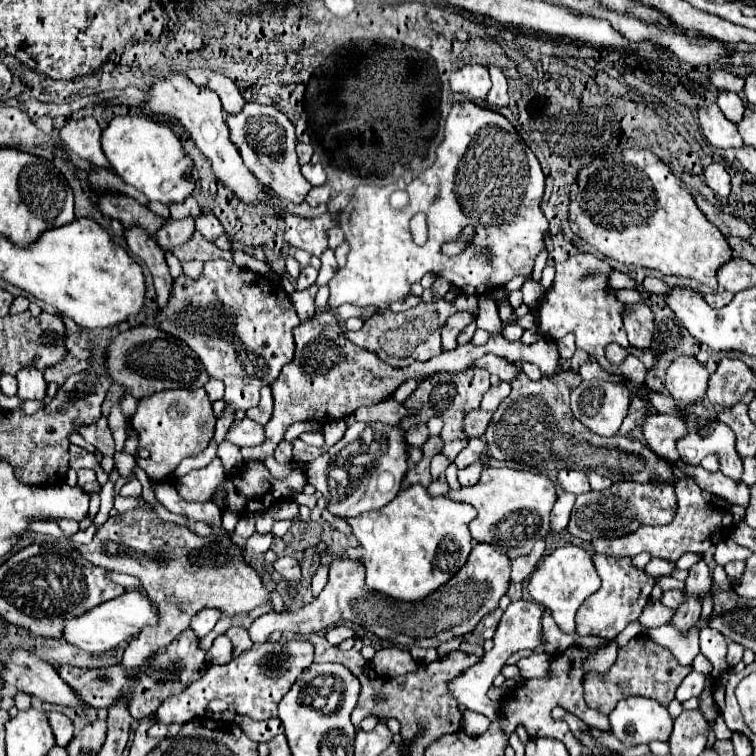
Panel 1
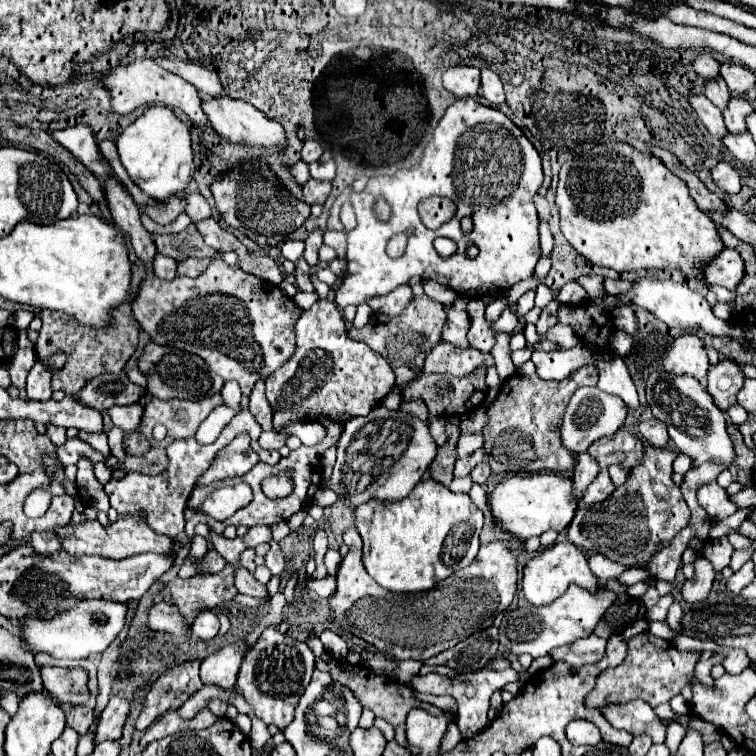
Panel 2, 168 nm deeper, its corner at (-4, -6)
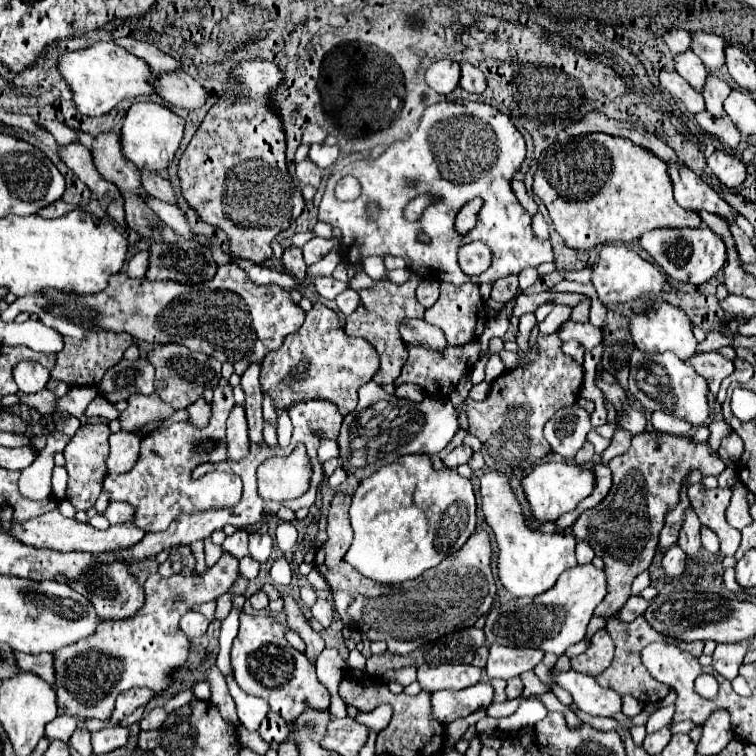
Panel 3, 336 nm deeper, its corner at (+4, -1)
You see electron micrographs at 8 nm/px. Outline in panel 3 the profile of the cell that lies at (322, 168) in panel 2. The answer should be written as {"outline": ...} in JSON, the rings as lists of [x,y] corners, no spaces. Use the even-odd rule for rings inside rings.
{"outline":[[[315,143],[315,145],[311,145],[309,157],[311,157],[311,161],[317,163],[321,169],[327,169],[327,167],[331,167],[331,165],[337,161],[337,157],[339,157],[339,145],[325,145],[325,143],[317,145],[317,143]]]}

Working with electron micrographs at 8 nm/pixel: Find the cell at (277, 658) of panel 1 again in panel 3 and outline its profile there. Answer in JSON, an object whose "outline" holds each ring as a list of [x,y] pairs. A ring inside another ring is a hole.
{"outline":[[[245,611],[239,613],[239,623],[239,635],[231,647],[231,665],[233,677],[245,693],[265,699],[271,705],[271,711],[279,713],[287,723],[293,723],[297,715],[305,711],[305,703],[311,709],[329,707],[329,691],[317,679],[315,665],[303,653],[289,647],[285,625],[275,617],[249,615]]]}

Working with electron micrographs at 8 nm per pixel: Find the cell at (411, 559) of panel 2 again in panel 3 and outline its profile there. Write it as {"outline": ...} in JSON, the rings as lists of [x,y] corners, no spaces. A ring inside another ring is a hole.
{"outline":[[[403,455],[395,463],[379,467],[355,489],[351,503],[351,527],[355,535],[345,559],[361,575],[377,583],[393,585],[415,579],[465,545],[465,541],[475,531],[475,509],[477,507],[471,481],[461,477],[457,469],[435,469],[429,455]]]}

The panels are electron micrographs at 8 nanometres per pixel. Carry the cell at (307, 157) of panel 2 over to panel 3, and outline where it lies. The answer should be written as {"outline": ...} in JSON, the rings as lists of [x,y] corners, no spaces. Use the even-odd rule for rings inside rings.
{"outline":[[[311,125],[311,127],[307,127],[305,133],[303,133],[303,143],[307,143],[307,145],[323,143],[325,137],[327,137],[327,131],[325,131],[323,127],[319,127],[319,125]]]}

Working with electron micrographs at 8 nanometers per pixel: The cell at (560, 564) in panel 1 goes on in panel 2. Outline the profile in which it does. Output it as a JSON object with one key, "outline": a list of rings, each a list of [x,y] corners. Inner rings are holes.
{"outline":[[[559,542],[559,544],[545,548],[543,552],[539,552],[539,556],[529,560],[523,570],[523,594],[533,606],[551,604],[553,600],[557,600],[559,596],[567,592],[569,584],[577,584],[589,592],[597,592],[599,588],[599,580],[591,572],[585,552],[571,542]]]}

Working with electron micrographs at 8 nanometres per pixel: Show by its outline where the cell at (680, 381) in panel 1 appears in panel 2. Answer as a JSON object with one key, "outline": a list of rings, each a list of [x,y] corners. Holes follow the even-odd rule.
{"outline":[[[685,334],[669,346],[663,366],[667,372],[687,374],[701,382],[707,376],[711,364],[707,360],[703,342],[695,334]]]}

